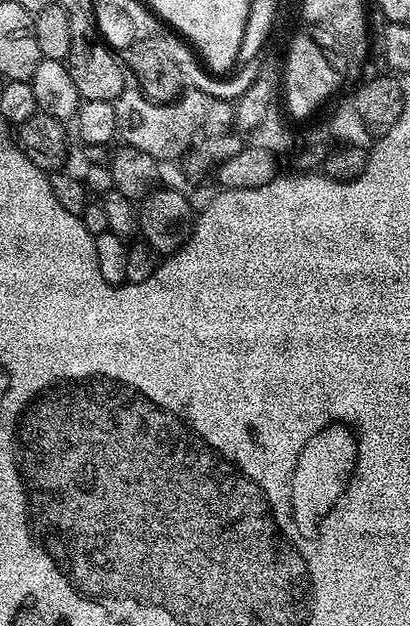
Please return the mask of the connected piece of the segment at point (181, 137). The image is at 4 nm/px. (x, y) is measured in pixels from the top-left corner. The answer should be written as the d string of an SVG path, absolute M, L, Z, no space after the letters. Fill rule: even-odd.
M127 86L112 102L116 110L117 139L122 139L123 145L144 150L144 154L152 154L152 158L159 162L181 161L195 143L194 135L197 134L202 119L205 121L208 116L208 99L205 94L198 88L185 88L166 103L153 101L146 104L137 87Z

